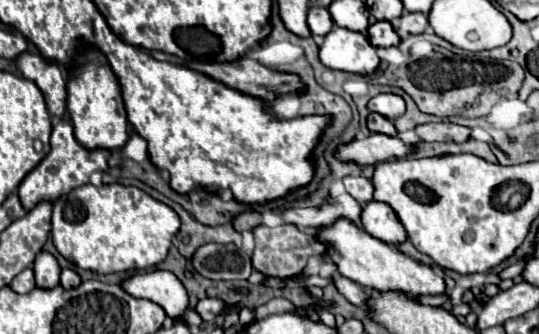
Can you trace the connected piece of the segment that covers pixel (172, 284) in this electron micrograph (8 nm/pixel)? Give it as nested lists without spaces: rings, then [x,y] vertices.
[[[149,271],[139,273],[123,281],[123,289],[139,299],[149,299],[165,309],[169,317],[177,317],[187,309],[187,291],[181,281],[169,271]]]

